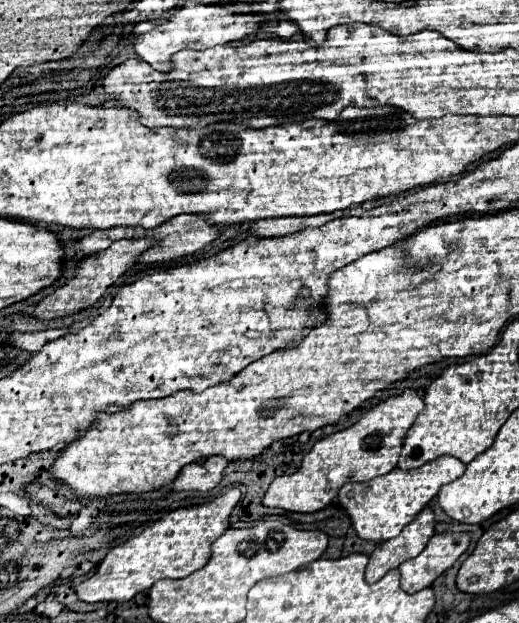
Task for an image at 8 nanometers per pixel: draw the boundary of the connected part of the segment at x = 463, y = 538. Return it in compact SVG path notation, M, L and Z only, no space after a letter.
M442 532L442 534L434 534L430 538L430 542L426 544L426 548L412 560L406 560L398 570L402 574L400 584L404 592L418 592L422 588L428 588L444 570L448 570L470 546L470 534L468 532Z

